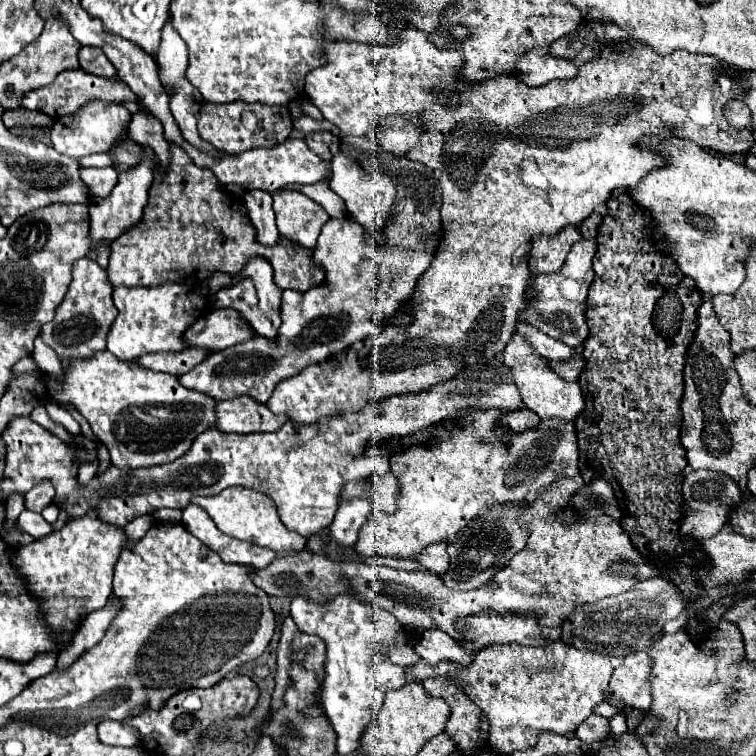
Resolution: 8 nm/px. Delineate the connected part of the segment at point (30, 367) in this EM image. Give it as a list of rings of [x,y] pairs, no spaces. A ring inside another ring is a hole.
[[[32,356],[28,358],[20,358],[20,362],[16,366],[12,366],[12,372],[14,376],[20,376],[20,374],[28,374],[28,372],[36,372],[36,362]]]

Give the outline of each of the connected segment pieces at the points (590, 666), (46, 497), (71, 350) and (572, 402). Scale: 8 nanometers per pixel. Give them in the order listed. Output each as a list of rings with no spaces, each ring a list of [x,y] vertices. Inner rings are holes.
[[[550,642],[546,646],[520,646],[520,644],[508,644],[508,646],[488,646],[484,650],[478,650],[474,654],[474,660],[468,666],[462,666],[458,662],[438,662],[436,666],[426,664],[420,660],[412,674],[418,680],[444,676],[454,682],[488,718],[490,722],[490,744],[502,752],[512,754],[516,750],[528,750],[536,746],[538,736],[542,732],[554,732],[554,734],[568,734],[568,730],[576,730],[584,718],[588,718],[594,708],[604,700],[604,690],[608,688],[610,676],[612,676],[612,660],[608,656],[598,656],[586,650],[578,650],[574,646],[568,646],[564,642]]]
[[[46,480],[42,484],[36,484],[28,494],[26,494],[26,508],[28,510],[34,510],[34,512],[40,512],[44,506],[48,506],[54,498],[54,486]]]
[[[84,256],[72,264],[72,282],[68,292],[62,304],[56,308],[54,320],[44,324],[38,336],[44,340],[44,344],[56,350],[62,362],[70,362],[74,358],[92,358],[96,352],[106,350],[106,334],[116,320],[116,314],[118,310],[112,300],[112,284],[106,270],[100,268],[94,258]]]
[[[514,334],[512,340],[508,342],[508,346],[502,352],[504,356],[504,364],[512,368],[514,372],[514,382],[520,388],[520,394],[526,402],[526,408],[534,410],[540,418],[560,418],[564,422],[574,422],[580,416],[580,410],[584,410],[584,398],[580,392],[580,384],[578,382],[564,382],[560,380],[548,366],[546,366],[546,358],[542,358],[540,354],[536,354],[524,336]]]

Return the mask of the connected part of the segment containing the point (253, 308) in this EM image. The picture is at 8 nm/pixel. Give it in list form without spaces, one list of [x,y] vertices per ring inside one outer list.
[[[252,256],[244,270],[240,270],[238,274],[238,282],[234,286],[228,286],[226,290],[220,290],[216,296],[214,296],[214,304],[212,308],[232,308],[236,312],[242,312],[244,318],[250,320],[252,328],[266,336],[266,338],[274,338],[278,328],[280,328],[280,314],[278,314],[278,308],[280,308],[280,296],[282,296],[282,290],[274,284],[274,278],[272,278],[272,266],[268,260],[264,260],[264,256]]]

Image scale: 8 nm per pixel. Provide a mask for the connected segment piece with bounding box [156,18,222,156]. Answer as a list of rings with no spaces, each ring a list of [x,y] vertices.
[[[168,18],[168,22],[164,24],[162,28],[162,40],[160,40],[160,50],[156,54],[156,62],[158,62],[158,76],[160,76],[160,82],[164,86],[164,90],[168,92],[170,96],[170,110],[172,110],[172,116],[182,132],[182,136],[196,148],[208,152],[210,156],[216,156],[216,154],[222,154],[222,152],[216,152],[208,142],[204,142],[200,136],[198,136],[198,130],[196,130],[196,114],[200,110],[200,106],[204,104],[204,98],[200,98],[200,92],[188,82],[188,78],[184,78],[184,70],[188,70],[188,46],[184,46],[184,40],[180,38],[180,34],[176,34],[174,26],[172,26],[172,20]]]

